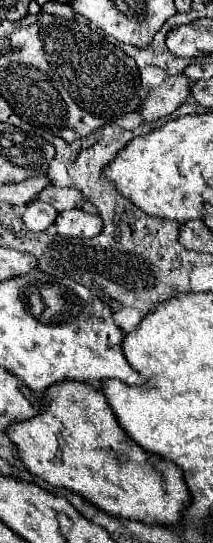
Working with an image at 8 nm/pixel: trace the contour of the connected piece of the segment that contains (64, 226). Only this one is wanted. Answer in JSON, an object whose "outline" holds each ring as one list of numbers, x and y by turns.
{"outline":[[65,210,59,212,55,220,55,228,61,236,71,236,71,238,93,238,101,232,101,218,97,214,85,212,85,210]]}

